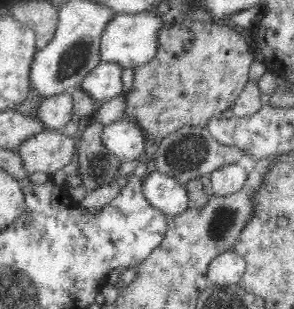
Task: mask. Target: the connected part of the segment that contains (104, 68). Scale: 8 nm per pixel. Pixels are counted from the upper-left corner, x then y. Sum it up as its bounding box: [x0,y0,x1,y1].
[80,62,124,104]

